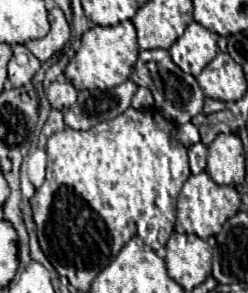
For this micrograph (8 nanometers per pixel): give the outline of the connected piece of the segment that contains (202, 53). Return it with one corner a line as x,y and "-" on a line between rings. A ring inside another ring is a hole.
191,22
183,36
175,40
171,46
173,62
187,74
199,76
199,72
215,58
217,54
217,34
203,28
197,22

